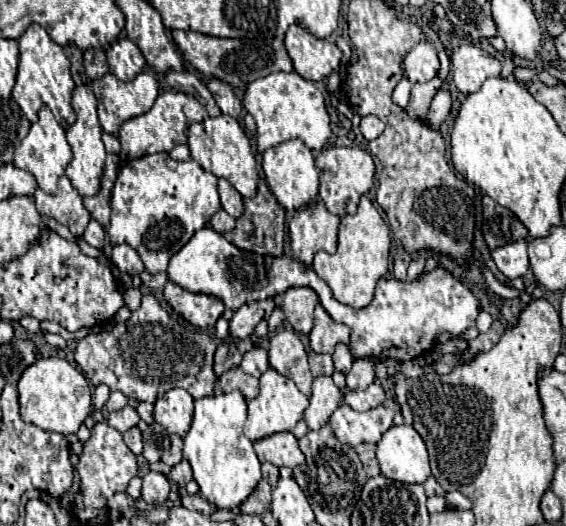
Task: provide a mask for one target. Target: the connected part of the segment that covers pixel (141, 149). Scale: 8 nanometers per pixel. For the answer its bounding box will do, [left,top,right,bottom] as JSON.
[119,91,209,159]

